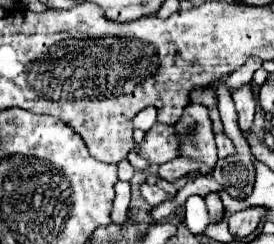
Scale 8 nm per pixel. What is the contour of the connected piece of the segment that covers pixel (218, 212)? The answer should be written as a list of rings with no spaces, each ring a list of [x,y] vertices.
[[[210,195],[210,197],[204,197],[206,201],[206,207],[208,207],[208,215],[210,215],[210,223],[218,223],[224,215],[224,209],[222,209],[222,201],[218,195]]]

